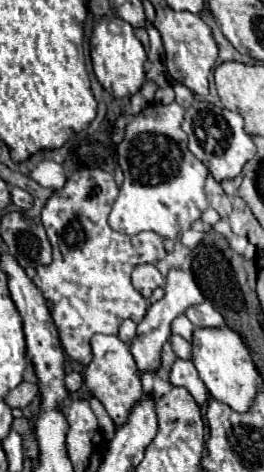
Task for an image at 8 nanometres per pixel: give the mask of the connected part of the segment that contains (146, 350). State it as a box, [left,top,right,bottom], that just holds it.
[130,269,204,371]

